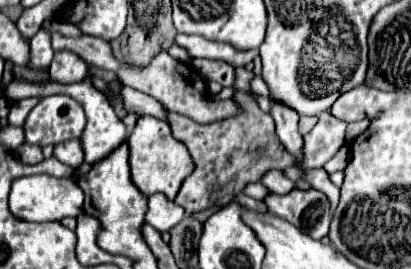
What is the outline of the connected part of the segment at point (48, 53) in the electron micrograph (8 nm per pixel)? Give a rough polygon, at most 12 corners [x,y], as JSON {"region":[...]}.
{"region":[[49,33],[31,39],[27,69],[45,69],[53,59]]}

